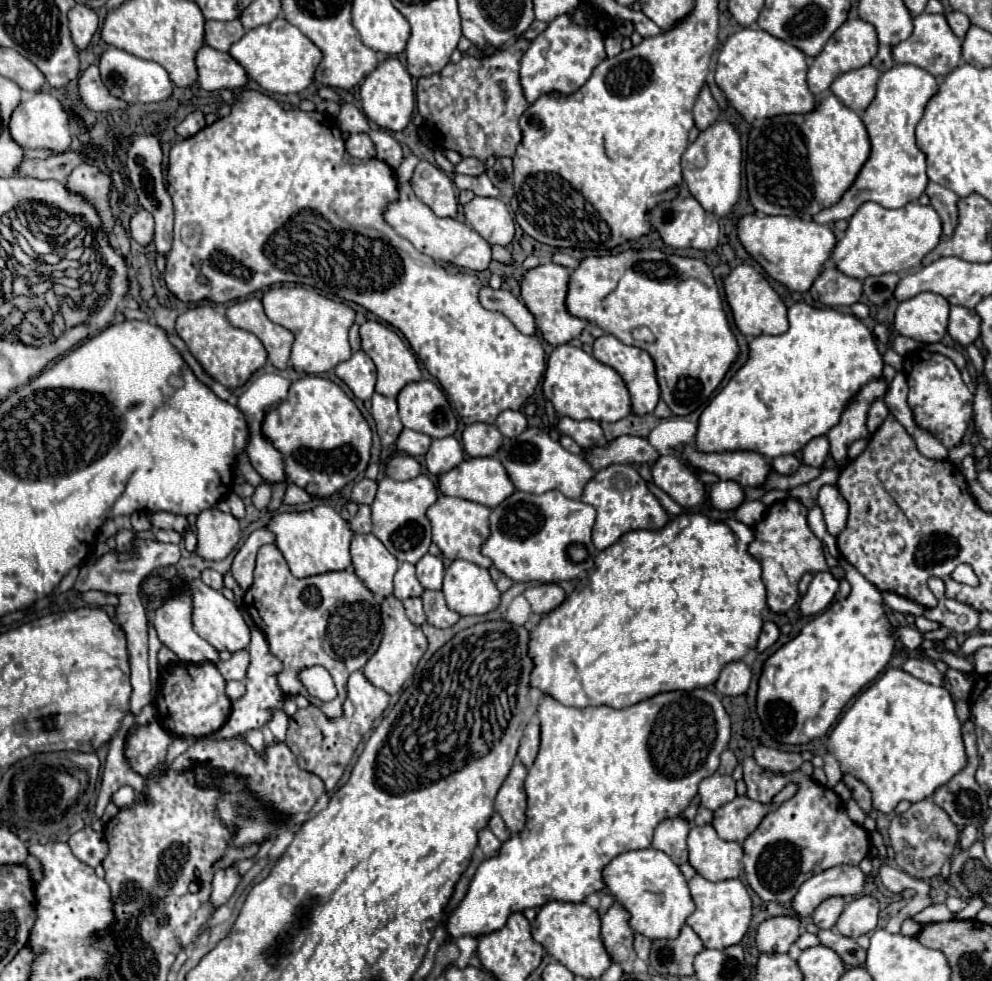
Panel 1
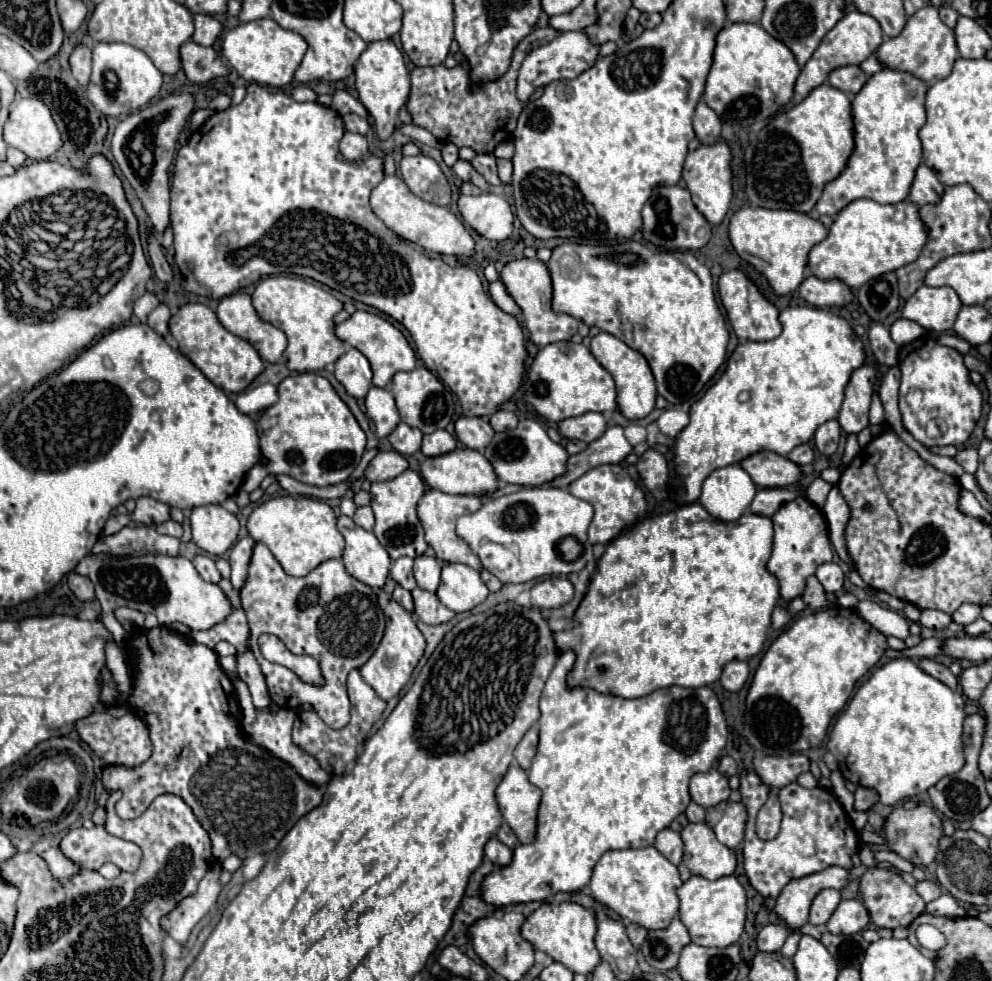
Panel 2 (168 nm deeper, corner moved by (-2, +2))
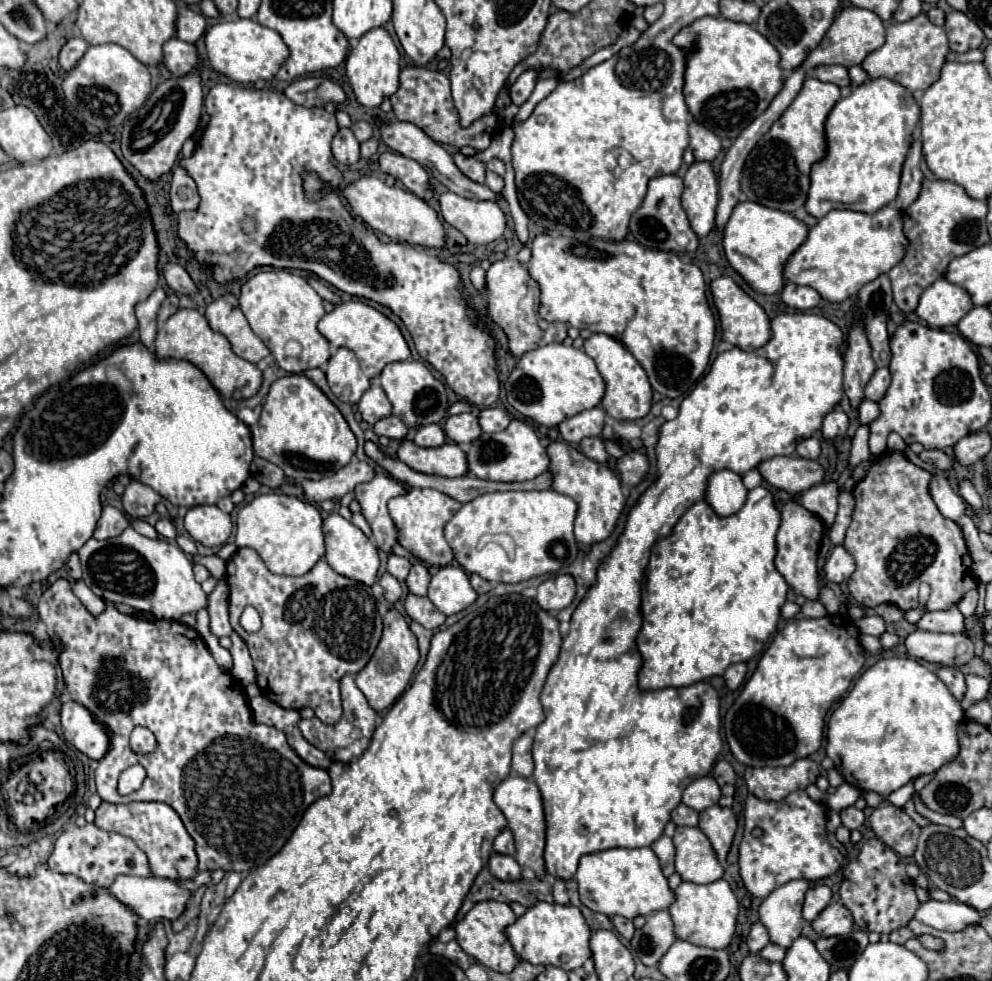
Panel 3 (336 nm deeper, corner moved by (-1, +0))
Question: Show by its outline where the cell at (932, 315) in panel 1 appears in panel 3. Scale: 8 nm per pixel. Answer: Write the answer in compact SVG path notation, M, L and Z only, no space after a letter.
M942 277L922 293L916 313L930 327L942 329L956 325L972 307L974 303L966 289Z

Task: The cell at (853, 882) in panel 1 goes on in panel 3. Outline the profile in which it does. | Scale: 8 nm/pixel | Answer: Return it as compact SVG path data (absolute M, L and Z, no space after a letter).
M788 881L772 891L760 905L760 923L768 929L770 941L788 949L802 931L802 903L808 891L808 881Z

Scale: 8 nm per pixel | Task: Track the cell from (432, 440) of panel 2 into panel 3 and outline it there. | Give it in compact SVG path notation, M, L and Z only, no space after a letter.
M430 423L430 425L420 427L420 429L416 431L414 443L420 445L420 447L438 447L438 445L446 443L446 435L444 435L444 431L442 431L440 425Z

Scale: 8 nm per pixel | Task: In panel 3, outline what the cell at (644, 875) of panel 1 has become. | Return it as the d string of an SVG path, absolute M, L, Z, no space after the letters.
M614 847L606 851L596 851L590 855L582 855L576 871L580 901L598 913L608 917L622 915L626 919L634 919L636 915L650 915L660 909L668 909L674 901L674 893L668 887L666 877L662 875L658 857L650 847L626 849Z

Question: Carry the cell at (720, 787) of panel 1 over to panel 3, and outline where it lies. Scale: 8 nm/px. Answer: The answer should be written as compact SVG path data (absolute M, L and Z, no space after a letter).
M712 777L696 779L682 793L682 803L690 809L696 809L696 811L716 805L718 799L720 799L720 787Z

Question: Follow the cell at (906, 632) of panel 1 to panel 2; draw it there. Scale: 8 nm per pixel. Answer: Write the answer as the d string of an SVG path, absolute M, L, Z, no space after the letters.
M861 601L857 605L857 611L885 637L897 637L897 639L909 637L909 621L901 613L891 611L889 607L883 607L875 601Z

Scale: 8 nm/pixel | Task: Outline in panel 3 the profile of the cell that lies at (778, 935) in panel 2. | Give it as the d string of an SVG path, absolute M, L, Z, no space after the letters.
M754 923L750 927L750 935L748 935L748 947L752 953L758 953L762 947L766 947L770 943L768 939L768 931L762 923Z

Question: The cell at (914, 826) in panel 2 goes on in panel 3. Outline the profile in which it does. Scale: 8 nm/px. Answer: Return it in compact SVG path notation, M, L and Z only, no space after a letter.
M890 803L876 807L870 815L870 829L900 857L912 857L920 827L900 807Z

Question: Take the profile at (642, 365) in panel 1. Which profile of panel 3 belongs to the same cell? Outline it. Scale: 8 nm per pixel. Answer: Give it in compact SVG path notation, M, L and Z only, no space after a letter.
M594 333L584 341L584 351L596 361L596 367L606 383L606 391L602 397L602 409L618 421L636 421L648 415L652 405L652 387L642 365L634 359L634 355L616 339L604 333Z

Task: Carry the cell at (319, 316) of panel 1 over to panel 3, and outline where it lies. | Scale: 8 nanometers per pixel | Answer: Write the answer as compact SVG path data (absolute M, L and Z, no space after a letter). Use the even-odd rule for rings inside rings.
M286 269L256 273L240 289L240 309L246 315L252 331L266 343L278 365L288 373L304 373L308 369L324 365L330 359L330 345L316 329L316 323L326 313L322 297L306 283L303 276ZM290 339L296 339L302 345L300 357L284 355L284 345Z

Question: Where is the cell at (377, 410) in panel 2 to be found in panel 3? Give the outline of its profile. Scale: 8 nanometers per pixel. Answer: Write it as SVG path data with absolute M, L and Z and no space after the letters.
M372 383L370 389L358 401L358 411L364 421L374 425L378 419L388 417L392 413L392 405L390 405L386 393L382 391L382 387L378 383Z

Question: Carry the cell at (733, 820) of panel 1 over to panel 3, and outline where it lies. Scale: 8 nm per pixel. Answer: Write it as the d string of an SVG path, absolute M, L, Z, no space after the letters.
M718 805L708 807L700 813L698 827L708 837L718 861L724 863L738 827L734 811L730 807L718 807Z

